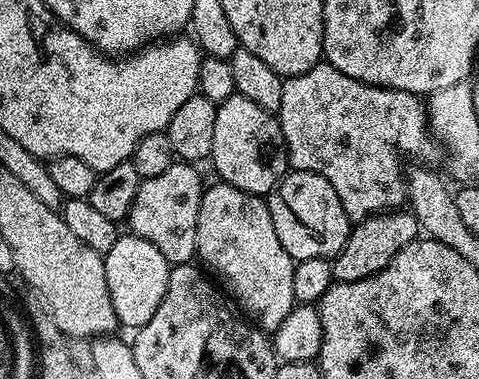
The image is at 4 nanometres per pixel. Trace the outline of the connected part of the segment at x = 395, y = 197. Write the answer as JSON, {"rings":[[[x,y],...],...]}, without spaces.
{"rings":[[[326,61],[316,63],[306,73],[289,75],[282,85],[282,105],[278,112],[288,150],[288,165],[294,171],[318,173],[330,181],[346,217],[350,221],[369,219],[389,209],[400,209],[406,203],[406,175],[400,171],[400,151],[413,155],[416,161],[432,161],[436,155],[437,140],[430,130],[426,103],[419,95],[395,91],[389,87],[375,87],[346,77]]]}

